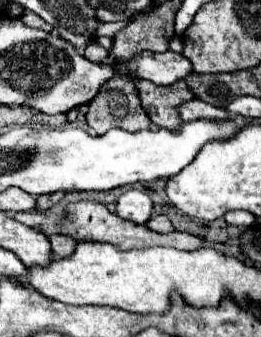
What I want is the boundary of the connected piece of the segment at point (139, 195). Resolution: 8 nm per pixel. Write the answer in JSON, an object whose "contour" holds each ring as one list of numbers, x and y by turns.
{"contour":[[127,191,119,197,117,201,117,215,121,219,127,219,127,221,133,221,137,225,145,225,149,221,153,213,153,203,151,203,151,197,143,191]]}

